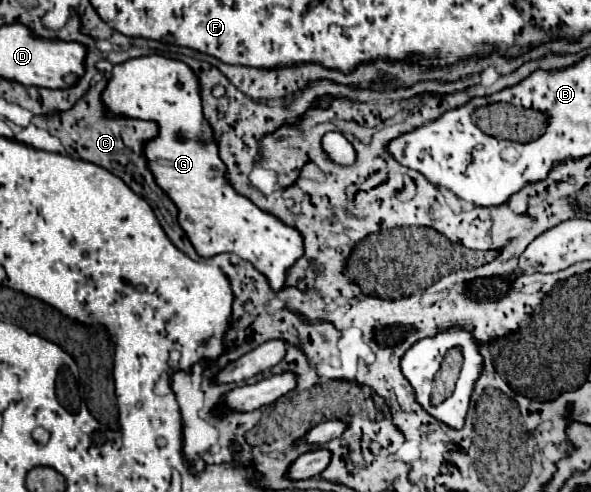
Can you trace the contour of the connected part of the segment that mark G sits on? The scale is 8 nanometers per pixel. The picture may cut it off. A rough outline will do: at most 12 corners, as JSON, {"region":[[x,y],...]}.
{"region":[[183,61],[113,67],[109,115],[159,123],[157,185],[201,257],[281,291],[303,237],[227,181]]}

